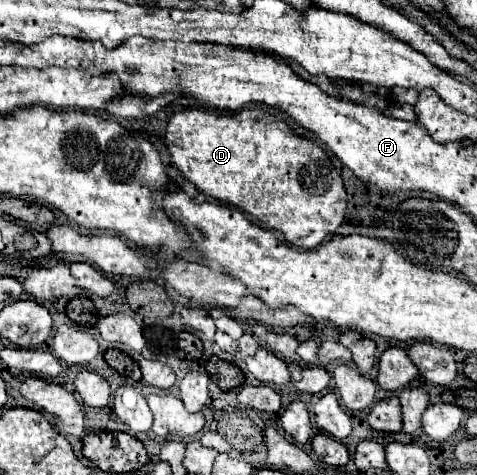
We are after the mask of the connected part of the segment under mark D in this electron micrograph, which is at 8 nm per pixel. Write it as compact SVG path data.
M242 108L238 112L182 110L168 118L166 148L174 166L206 196L228 202L254 216L270 230L278 230L298 248L314 248L328 240L342 224L346 210L346 190L340 172L332 166L326 152L312 140L296 136L288 124L262 108Z

